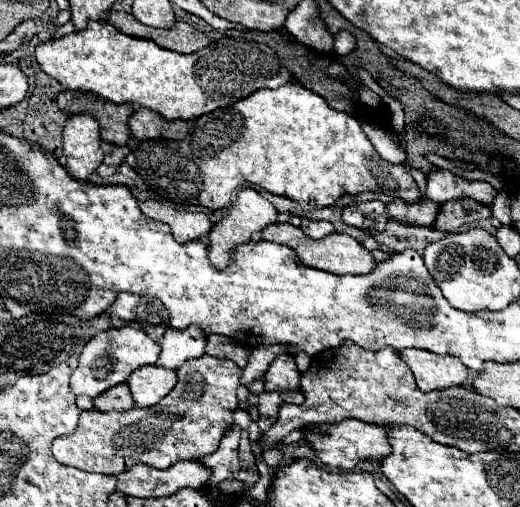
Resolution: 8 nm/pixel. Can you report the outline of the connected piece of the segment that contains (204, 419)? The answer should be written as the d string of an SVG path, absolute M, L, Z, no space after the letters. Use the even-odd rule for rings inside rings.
M204 355L200 359L190 359L188 363L178 367L178 383L172 389L172 393L150 409L132 407L128 411L108 411L108 413L98 409L82 411L76 431L72 435L54 439L52 455L62 465L70 465L90 473L106 473L106 475L124 473L132 469L136 463L144 463L156 469L168 469L182 459L206 457L218 449L220 439L234 423L234 411L238 407L236 389L238 389L240 371L242 369L228 359L216 359L210 355Z

